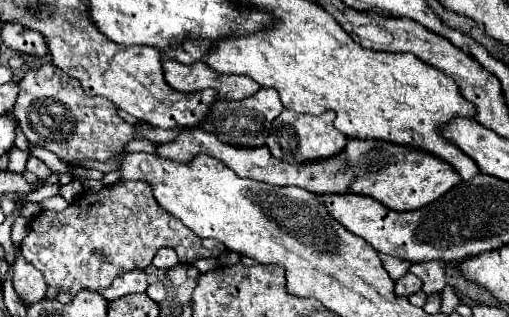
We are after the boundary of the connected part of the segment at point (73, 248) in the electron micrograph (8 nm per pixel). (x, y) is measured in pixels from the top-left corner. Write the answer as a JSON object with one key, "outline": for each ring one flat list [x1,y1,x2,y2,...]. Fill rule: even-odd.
{"outline":[[78,182,60,184,59,189,61,196,72,204,62,212,40,212,32,220,32,230,22,242,24,258,44,274,48,284,46,300,56,300,58,292,74,296,82,288,108,288,116,276,134,268,148,268,154,254,164,246,174,248,182,264,210,258,214,246,216,256,224,250,224,244,198,238,178,218,160,210,146,182,118,182,104,186,96,194,82,194,84,188]]}

